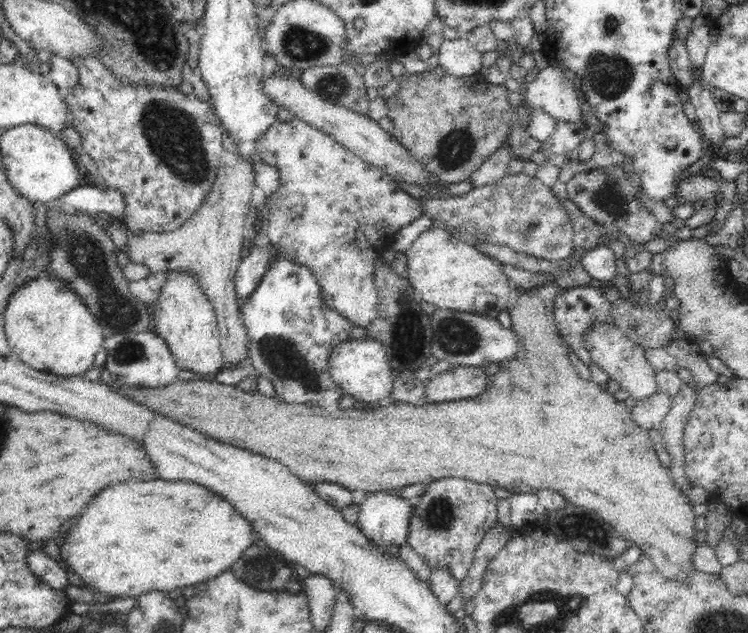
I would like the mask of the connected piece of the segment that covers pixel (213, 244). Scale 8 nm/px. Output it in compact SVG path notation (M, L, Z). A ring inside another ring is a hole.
M238 161L231 167L218 168L218 176L216 182L212 186L212 190L208 192L206 200L202 202L202 206L188 218L176 230L168 233L132 233L128 230L128 243L123 252L128 253L130 261L135 264L142 264L148 267L152 273L164 272L170 273L173 271L190 273L202 289L202 292L208 297L208 301L214 307L216 314L219 337L221 338L222 358L228 368L238 368L238 364L244 364L250 359L250 339L246 333L246 325L240 313L241 308L238 306L238 298L235 291L234 276L238 272L238 266L242 260L240 252L242 247L247 244L248 231L248 216L250 207L255 206L253 202L253 192L255 190L255 172L252 165L248 161Z

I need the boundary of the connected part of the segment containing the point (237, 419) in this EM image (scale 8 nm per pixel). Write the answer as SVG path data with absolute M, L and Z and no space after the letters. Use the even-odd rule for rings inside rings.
M555 283L542 284L534 290L520 290L518 300L514 306L509 306L508 311L512 318L511 327L523 342L522 348L513 359L505 362L501 366L500 372L494 374L488 388L482 394L466 400L454 400L450 402L432 402L432 404L404 404L403 402L392 402L380 404L376 408L358 405L348 410L325 409L320 407L311 407L304 404L288 404L278 400L275 396L264 396L258 392L244 392L234 385L219 384L215 380L195 378L192 381L182 381L177 379L172 385L160 386L160 388L114 388L116 392L123 397L132 399L132 401L144 405L146 408L176 422L182 423L200 433L204 433L218 441L234 445L244 450L249 450L254 454L262 455L283 464L288 470L305 483L331 482L342 485L344 488L352 490L364 490L366 493L373 493L380 490L399 489L403 486L410 486L418 483L428 484L439 478L463 478L466 480L492 485L512 493L530 493L536 494L538 490L553 490L564 496L568 503L575 504L583 509L597 512L597 514L608 524L612 525L618 535L632 541L638 546L656 565L656 569L674 581L683 581L690 571L696 570L692 564L692 555L698 546L695 538L697 530L695 529L696 514L694 507L689 503L688 497L679 492L677 484L672 480L669 468L664 468L658 460L658 455L654 450L654 443L650 440L648 429L640 428L640 425L634 422L631 409L624 405L624 402L618 401L613 394L601 390L599 384L592 380L582 380L578 372L574 370L572 362L568 359L567 347L560 339L558 332L559 326L554 319L555 299L560 289Z

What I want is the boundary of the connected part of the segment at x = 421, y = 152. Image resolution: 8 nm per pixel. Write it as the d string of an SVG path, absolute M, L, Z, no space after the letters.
M440 65L424 74L404 73L398 80L400 89L387 99L387 117L394 123L393 137L441 182L468 180L487 158L506 144L509 137L513 142L509 144L514 149L513 157L519 156L528 161L534 152L540 150L540 141L532 138L526 129L520 128L520 116L516 107L508 101L509 91L504 84L496 85L484 80L472 82L468 77L455 77Z

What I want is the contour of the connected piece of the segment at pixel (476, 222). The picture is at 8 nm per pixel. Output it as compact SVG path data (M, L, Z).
M520 173L476 186L461 196L428 196L417 201L431 219L440 219L460 232L470 232L475 239L505 245L514 251L546 258L550 262L560 262L570 258L575 251L574 232L570 215L550 189L537 177Z

